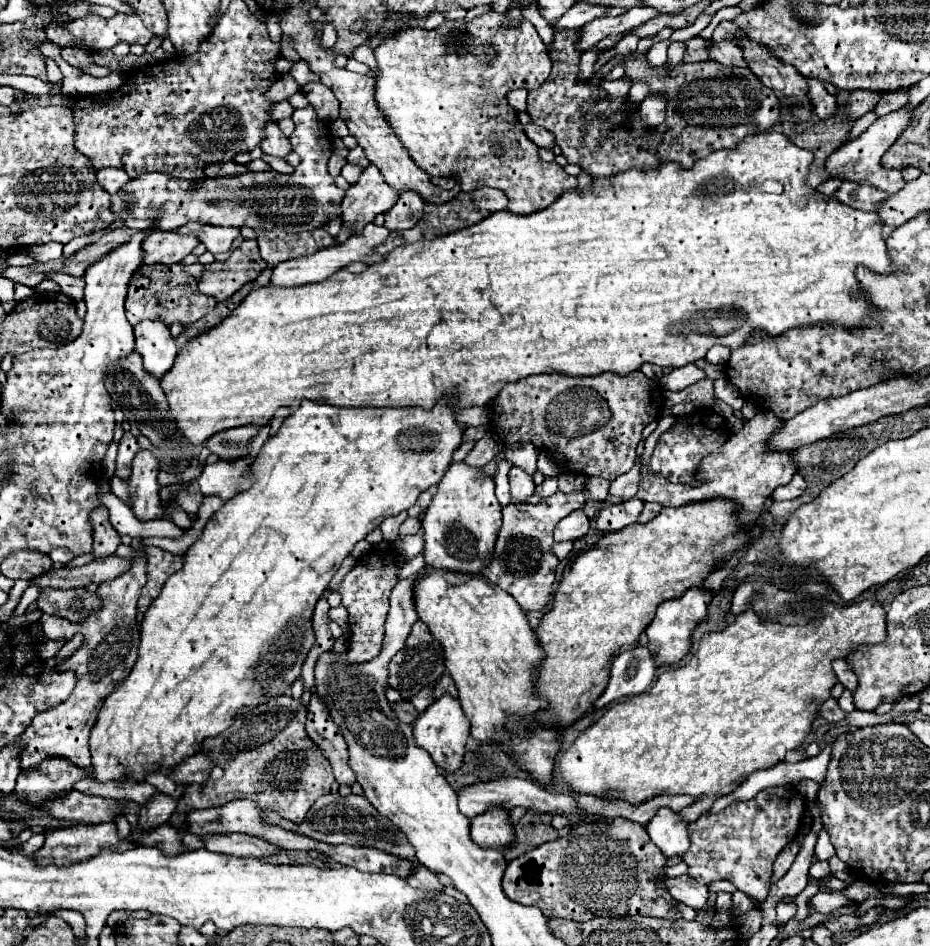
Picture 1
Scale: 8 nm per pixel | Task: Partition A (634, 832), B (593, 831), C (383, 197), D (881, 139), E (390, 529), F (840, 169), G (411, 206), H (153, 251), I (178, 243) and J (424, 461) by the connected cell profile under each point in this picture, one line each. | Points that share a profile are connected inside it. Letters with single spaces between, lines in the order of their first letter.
A B
C
D F
E
G
H I
J

